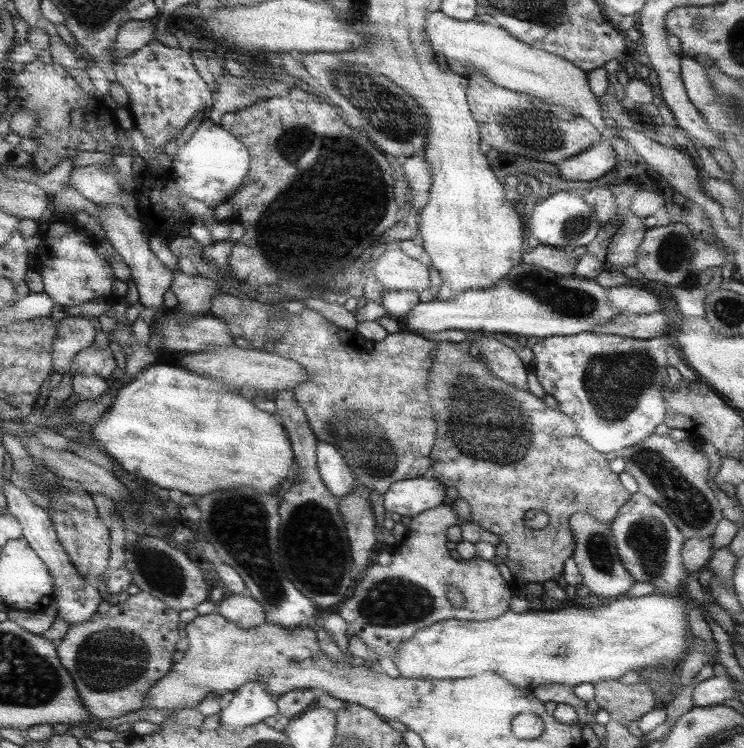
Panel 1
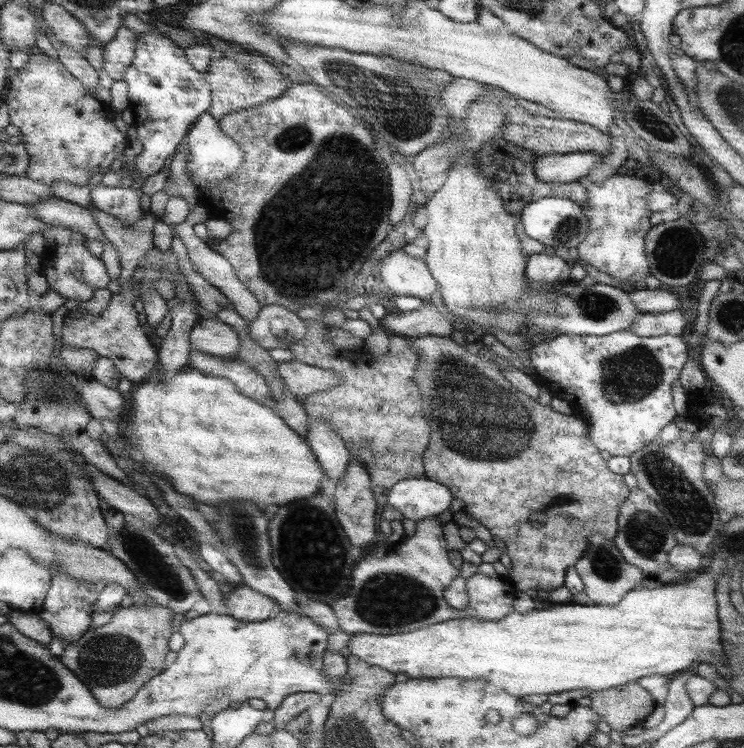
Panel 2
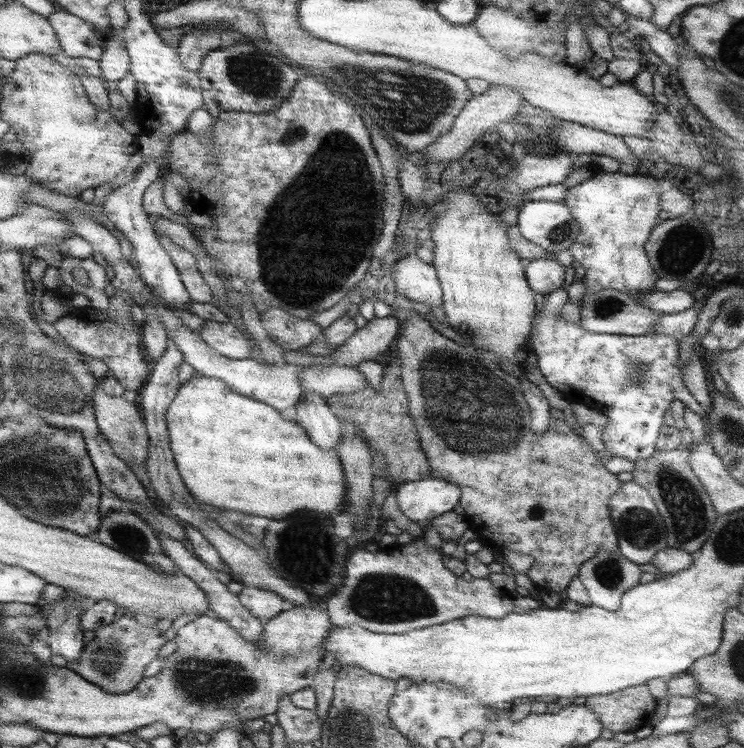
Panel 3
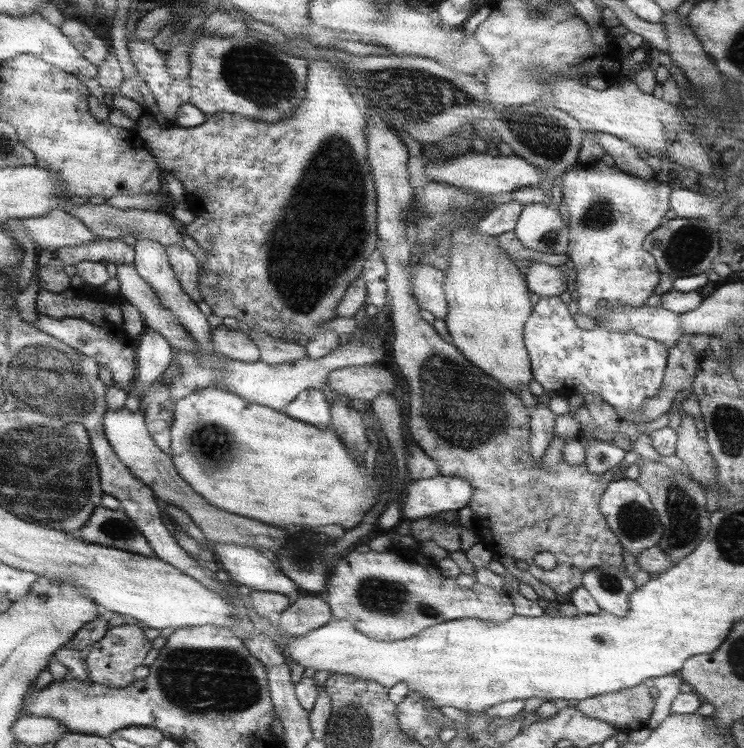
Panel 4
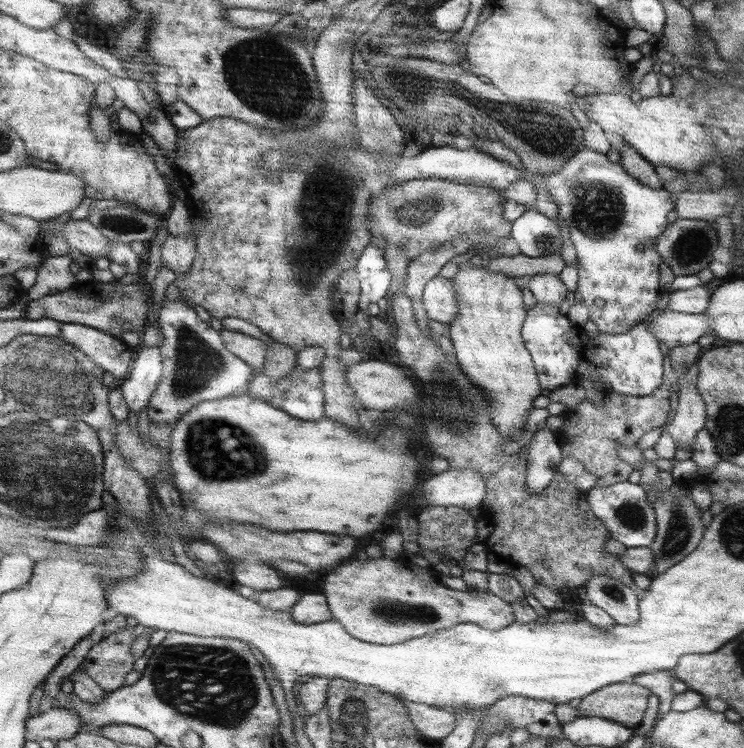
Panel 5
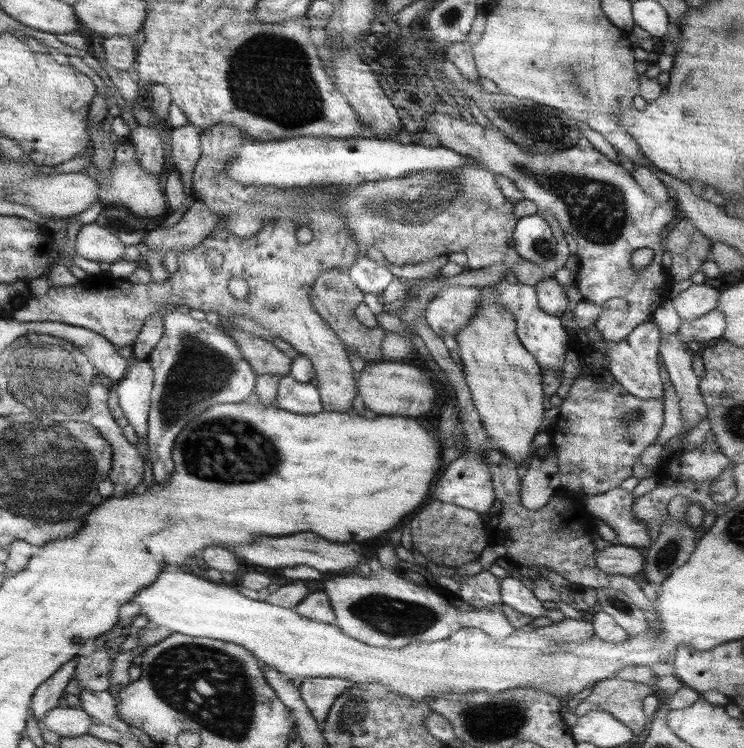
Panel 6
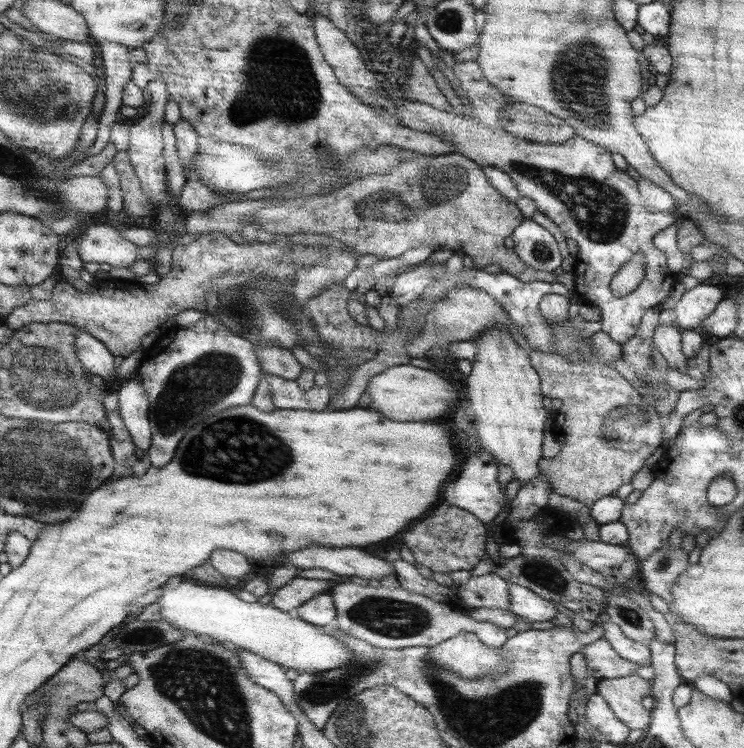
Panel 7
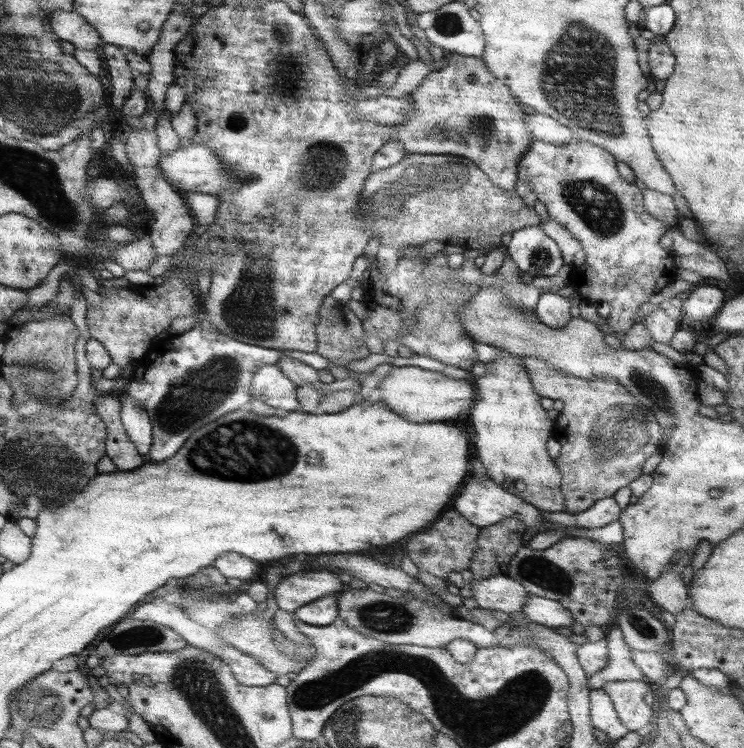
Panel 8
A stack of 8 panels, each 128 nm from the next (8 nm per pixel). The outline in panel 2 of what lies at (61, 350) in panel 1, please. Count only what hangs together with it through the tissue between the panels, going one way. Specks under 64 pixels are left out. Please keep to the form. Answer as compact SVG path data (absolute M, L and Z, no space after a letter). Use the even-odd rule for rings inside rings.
M90 207L90 212L104 232L105 238L112 242L121 264L121 290L112 294L108 306L100 314L88 314L84 310L72 309L63 319L62 337L58 342L58 347L63 344L76 346L76 348L91 348L95 350L100 357L106 357L114 363L119 375L126 377L134 384L141 384L158 368L157 344L150 340L149 334L144 332L138 320L134 302L140 299L140 284L132 284L132 276L137 269L140 260L152 248L153 228L158 217L148 210L142 215L142 219L136 221L136 225L126 227L120 223L114 215L105 213L96 207Z

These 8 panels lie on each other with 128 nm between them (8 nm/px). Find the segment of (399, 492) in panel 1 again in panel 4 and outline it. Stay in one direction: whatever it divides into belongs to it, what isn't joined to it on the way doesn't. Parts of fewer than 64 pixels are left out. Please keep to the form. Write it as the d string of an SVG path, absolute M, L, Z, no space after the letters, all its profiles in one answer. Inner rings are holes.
M436 476L409 481L401 515L406 521L435 516L436 513L459 511L468 506L473 489L462 478Z

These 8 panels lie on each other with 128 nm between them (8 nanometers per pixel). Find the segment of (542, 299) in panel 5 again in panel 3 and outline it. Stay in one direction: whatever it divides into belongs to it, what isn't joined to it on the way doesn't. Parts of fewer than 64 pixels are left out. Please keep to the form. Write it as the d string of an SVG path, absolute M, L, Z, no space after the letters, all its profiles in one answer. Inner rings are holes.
M534 260L524 270L530 288L538 294L548 295L562 289L565 266L557 260Z

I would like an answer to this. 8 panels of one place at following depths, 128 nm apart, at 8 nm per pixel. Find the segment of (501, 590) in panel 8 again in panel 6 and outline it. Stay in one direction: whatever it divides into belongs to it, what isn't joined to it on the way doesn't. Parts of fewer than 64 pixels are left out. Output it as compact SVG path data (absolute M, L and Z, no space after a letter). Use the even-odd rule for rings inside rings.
M490 571L482 572L471 577L463 577L460 582L458 601L466 602L475 607L501 604L499 578Z

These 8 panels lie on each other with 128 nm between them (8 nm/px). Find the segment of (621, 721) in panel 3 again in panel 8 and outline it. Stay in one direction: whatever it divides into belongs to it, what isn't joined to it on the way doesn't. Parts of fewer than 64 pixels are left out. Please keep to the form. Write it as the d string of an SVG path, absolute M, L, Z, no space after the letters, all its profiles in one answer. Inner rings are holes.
M627 680L606 683L601 689L612 699L622 724L629 732L637 732L652 722L656 713L656 706L644 702L644 696L651 688L652 684L646 680Z

